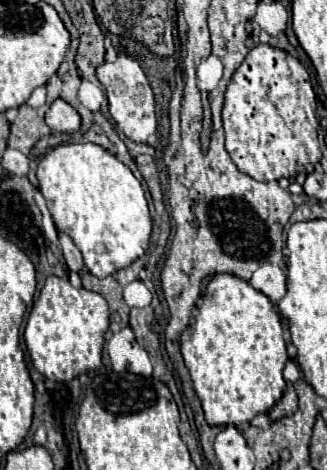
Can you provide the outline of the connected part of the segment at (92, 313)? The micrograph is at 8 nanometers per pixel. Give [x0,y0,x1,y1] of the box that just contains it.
[24,277,108,381]

